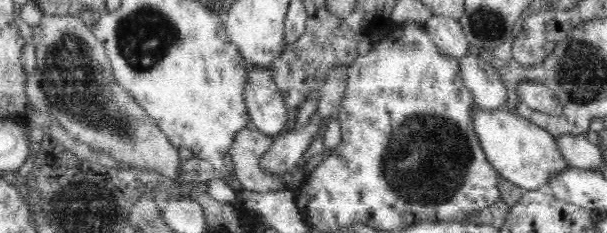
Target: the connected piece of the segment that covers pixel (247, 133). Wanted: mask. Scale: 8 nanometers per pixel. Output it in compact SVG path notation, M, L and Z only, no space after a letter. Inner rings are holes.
M251 125L238 131L234 143L230 145L230 156L241 189L264 193L287 188L289 173L272 176L260 168L262 155L270 149L273 141L273 136L262 133Z

